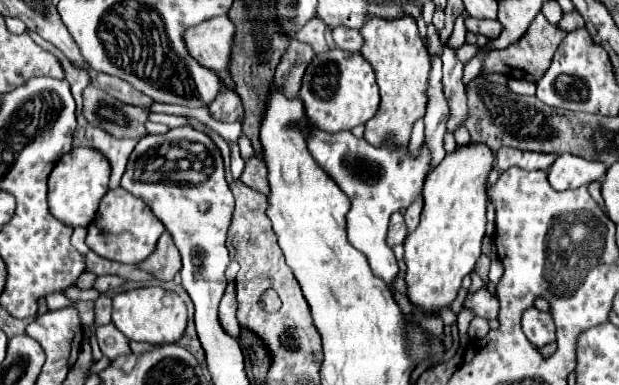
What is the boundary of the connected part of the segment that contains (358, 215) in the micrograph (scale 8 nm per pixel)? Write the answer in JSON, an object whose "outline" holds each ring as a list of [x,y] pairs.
{"outline":[[[315,125],[307,135],[307,147],[315,161],[319,161],[319,165],[351,199],[351,211],[347,215],[349,241],[369,259],[375,275],[383,277],[383,281],[391,287],[399,267],[393,249],[387,245],[389,217],[391,213],[409,207],[409,203],[415,201],[415,195],[419,195],[429,171],[427,147],[423,145],[421,155],[411,159],[405,147],[391,149],[387,143],[383,147],[373,147],[365,139],[353,137],[351,131],[327,133]]]}

